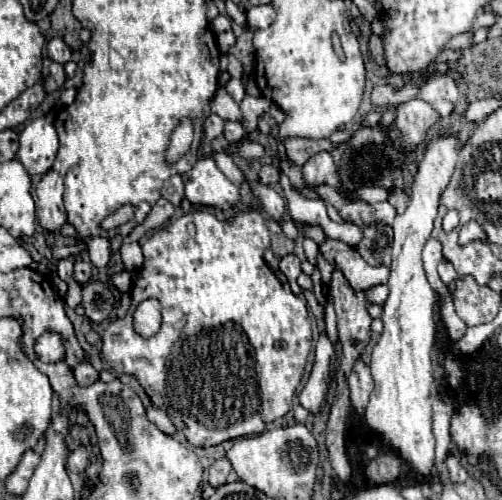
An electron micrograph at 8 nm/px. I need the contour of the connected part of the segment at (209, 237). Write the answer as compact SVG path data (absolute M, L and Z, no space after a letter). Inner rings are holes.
M201 211L187 213L187 215L181 215L179 219L171 221L161 231L157 231L141 247L143 247L145 263L141 269L141 277L131 287L131 307L125 317L115 319L105 327L105 331L103 331L103 357L107 359L107 363L111 365L113 371L129 373L129 375L137 377L141 387L145 389L145 393L151 397L153 405L159 407L161 411L165 411L171 419L177 419L185 425L183 435L195 447L213 447L223 441L229 441L229 439L263 433L267 423L283 417L293 407L293 397L295 397L295 391L301 383L303 367L307 365L307 355L311 351L311 319L307 313L307 305L297 295L287 293L283 289L281 281L275 277L275 273L263 261L263 251L269 247L269 231L265 227L261 213L247 211L239 217L229 219L229 221L219 221L215 215L201 213ZM149 297L159 299L159 303L163 307L163 323L161 323L161 329L153 337L139 337L139 333L135 333L135 329L133 329L133 313L135 313L137 305ZM223 325L239 325L239 329L243 329L243 333L219 333L219 329L223 329Z

